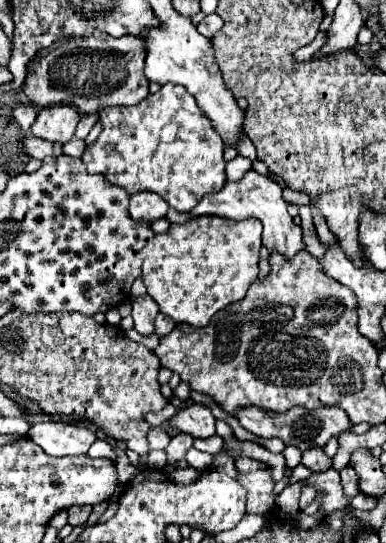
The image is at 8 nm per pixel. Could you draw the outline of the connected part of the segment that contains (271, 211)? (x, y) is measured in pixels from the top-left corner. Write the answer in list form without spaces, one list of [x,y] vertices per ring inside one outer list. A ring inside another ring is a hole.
[[[249,170],[239,182],[227,182],[221,192],[205,196],[191,214],[179,214],[177,210],[167,212],[169,222],[185,222],[193,216],[221,216],[221,218],[231,218],[231,220],[247,220],[247,218],[257,218],[263,224],[263,246],[269,252],[279,252],[285,258],[293,258],[301,250],[305,250],[301,226],[293,222],[293,218],[287,212],[287,202],[283,200],[283,190],[277,182],[271,182],[269,178],[257,174],[255,170]]]

